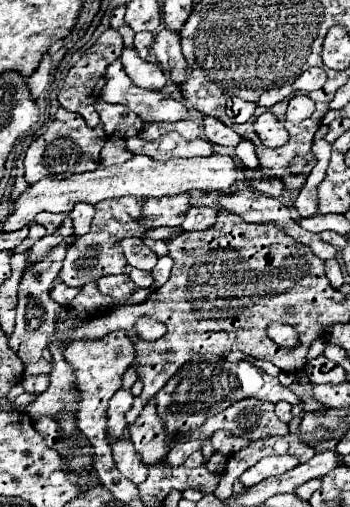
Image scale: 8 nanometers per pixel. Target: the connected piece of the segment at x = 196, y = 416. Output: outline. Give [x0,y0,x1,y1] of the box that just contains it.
[156,360,302,436]

